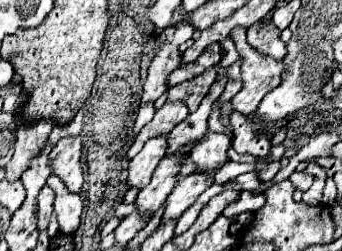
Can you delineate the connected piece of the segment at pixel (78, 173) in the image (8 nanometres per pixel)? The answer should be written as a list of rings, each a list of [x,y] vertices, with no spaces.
[[[80,135],[60,139],[50,153],[54,173],[66,183],[66,187],[72,193],[78,193],[84,183],[80,155],[82,155],[82,137]]]

